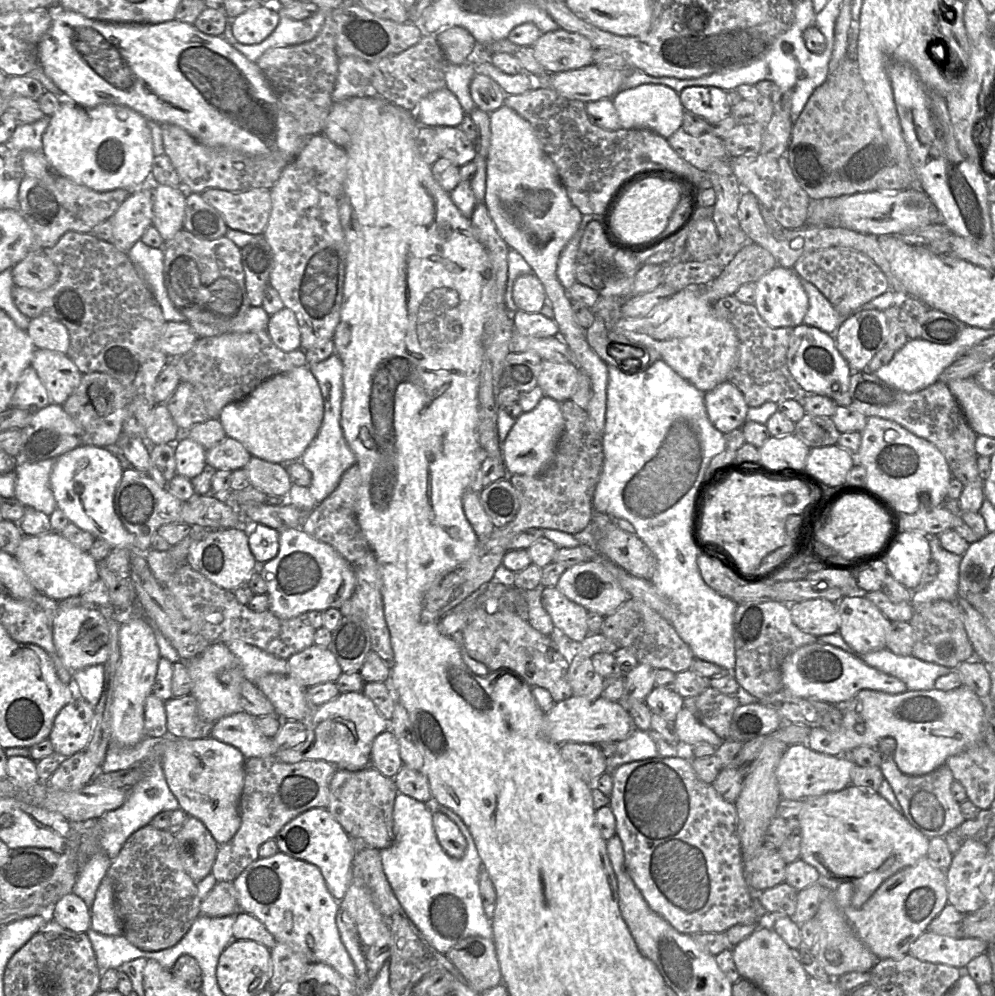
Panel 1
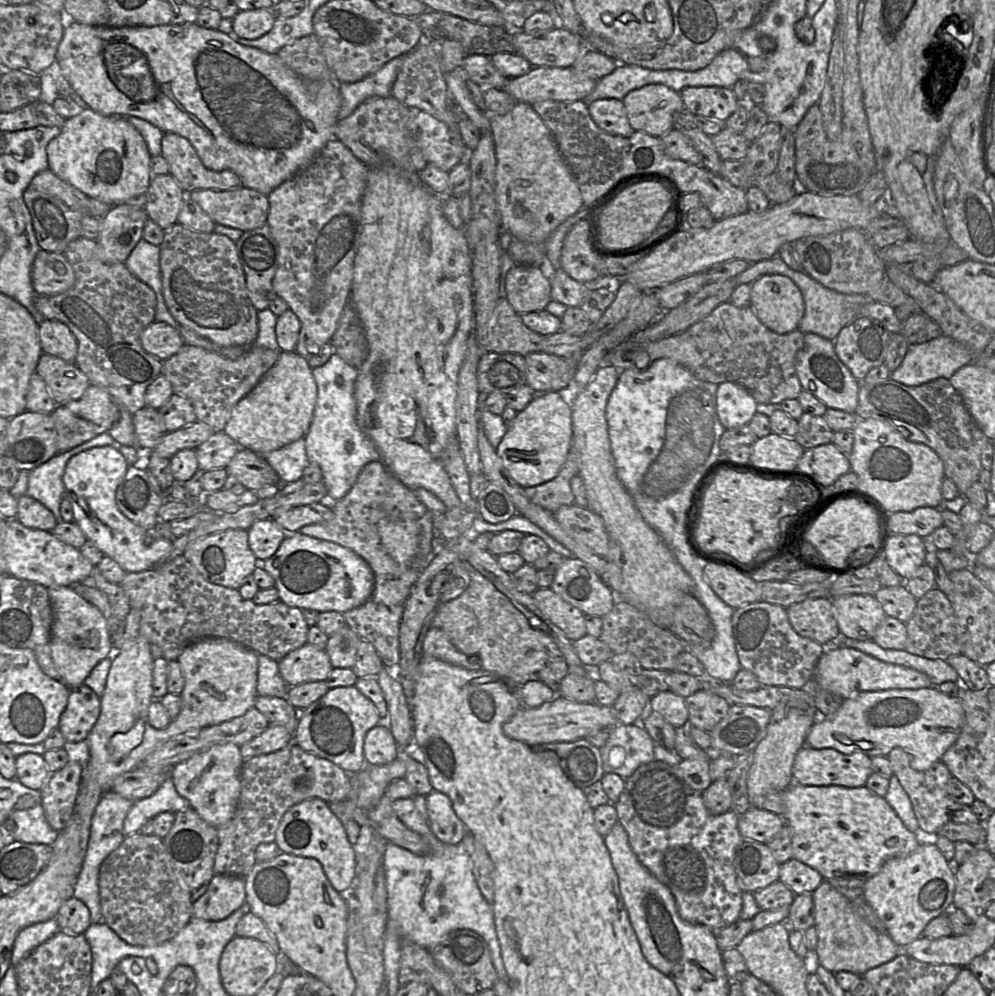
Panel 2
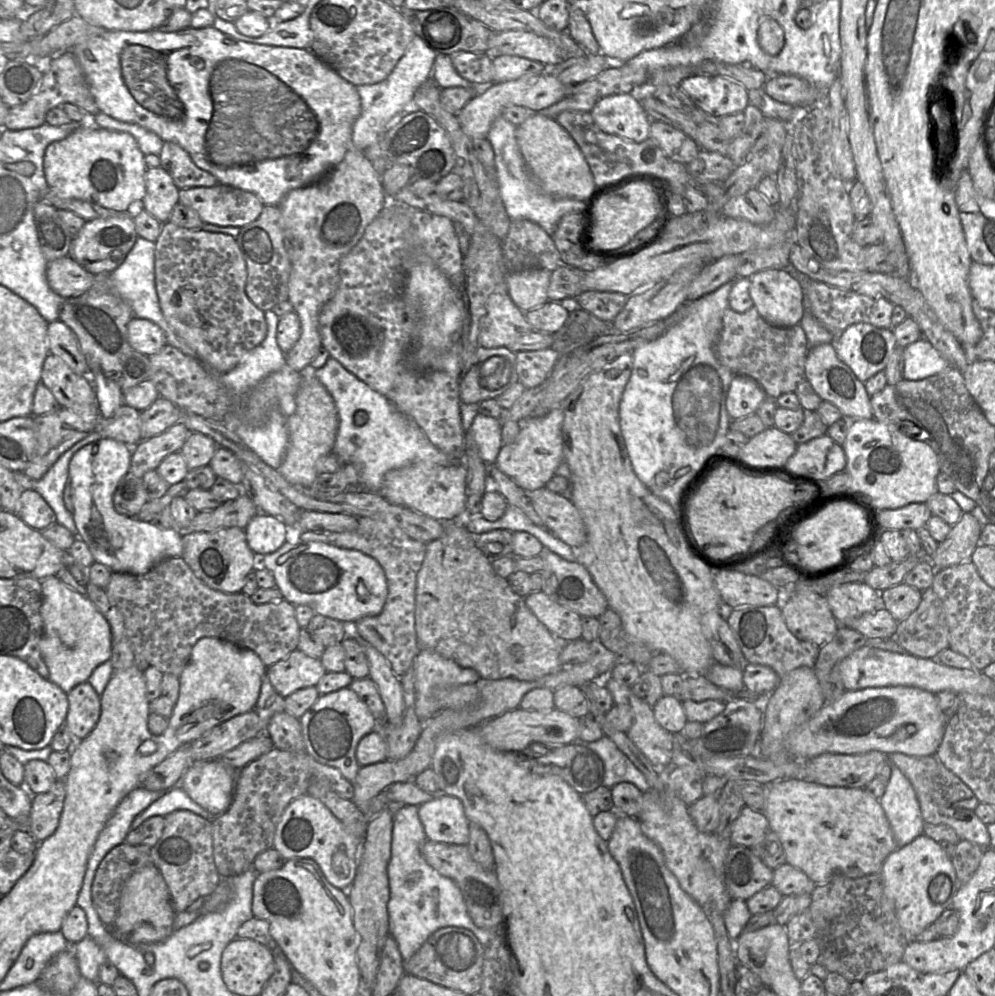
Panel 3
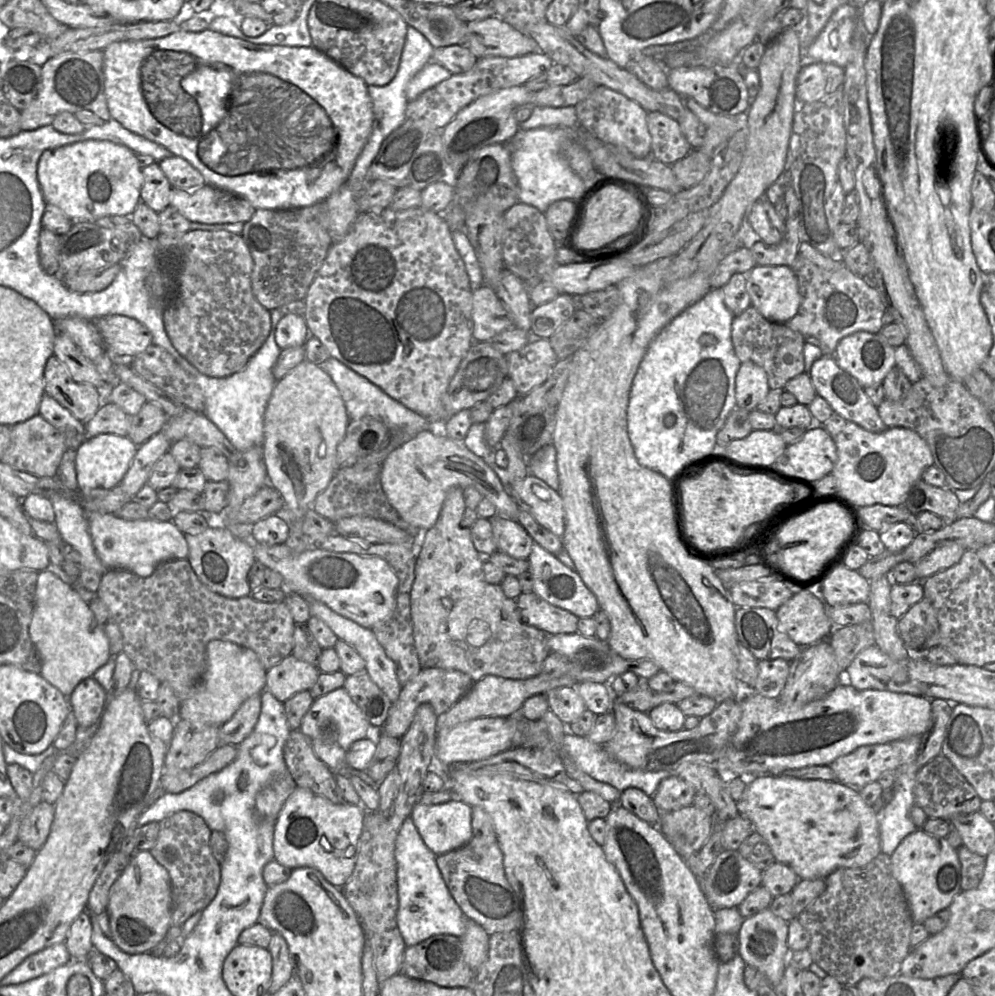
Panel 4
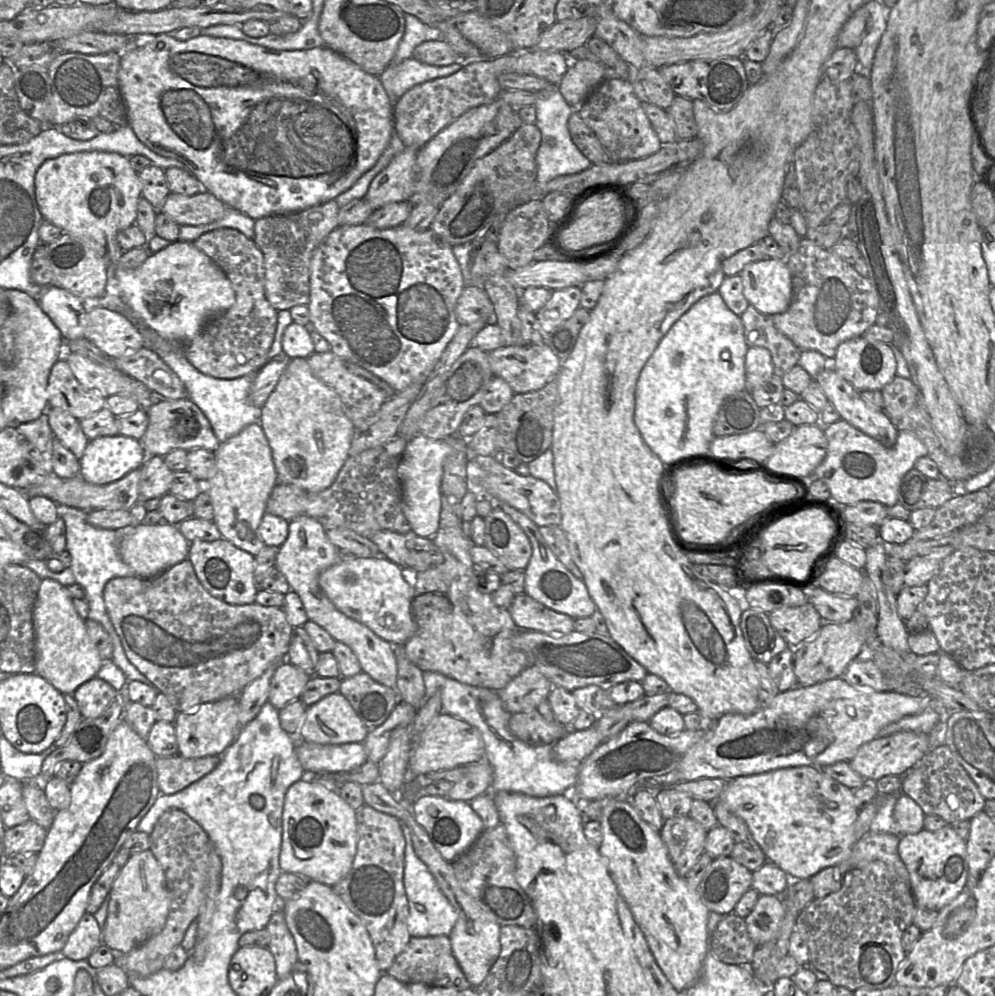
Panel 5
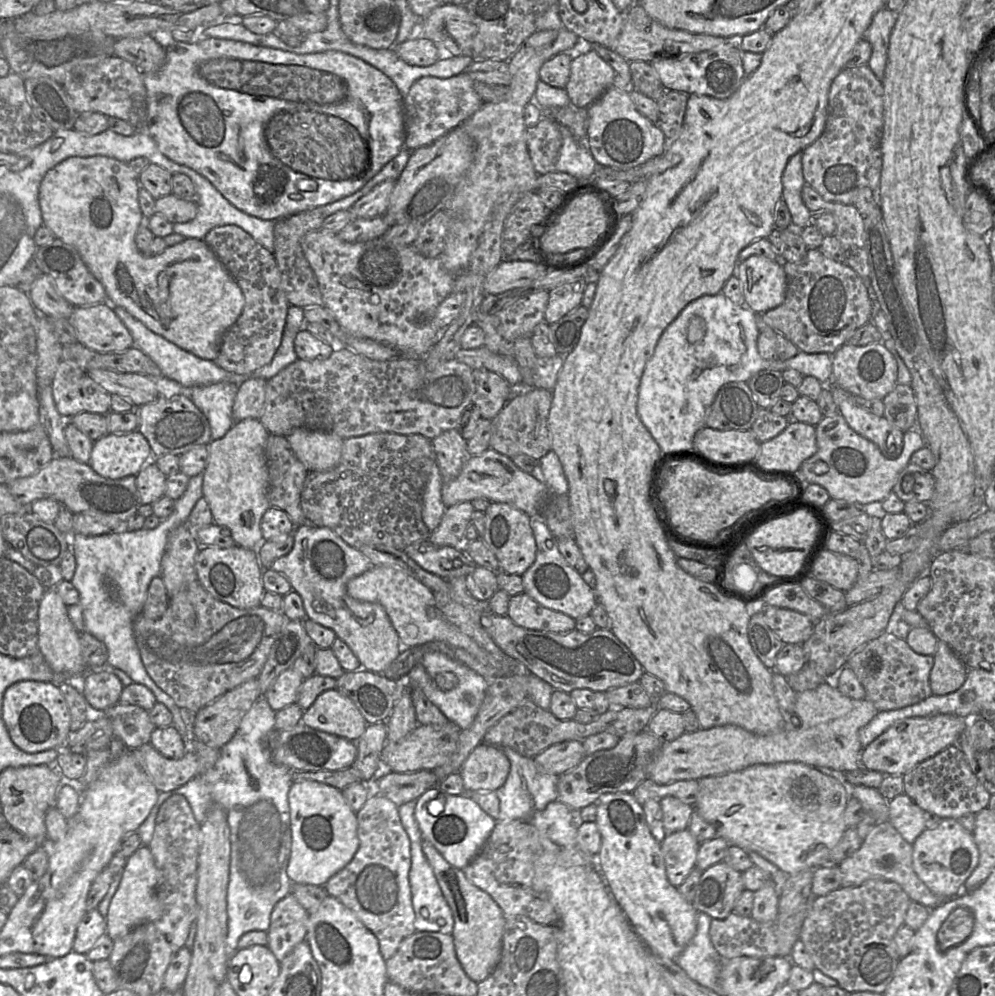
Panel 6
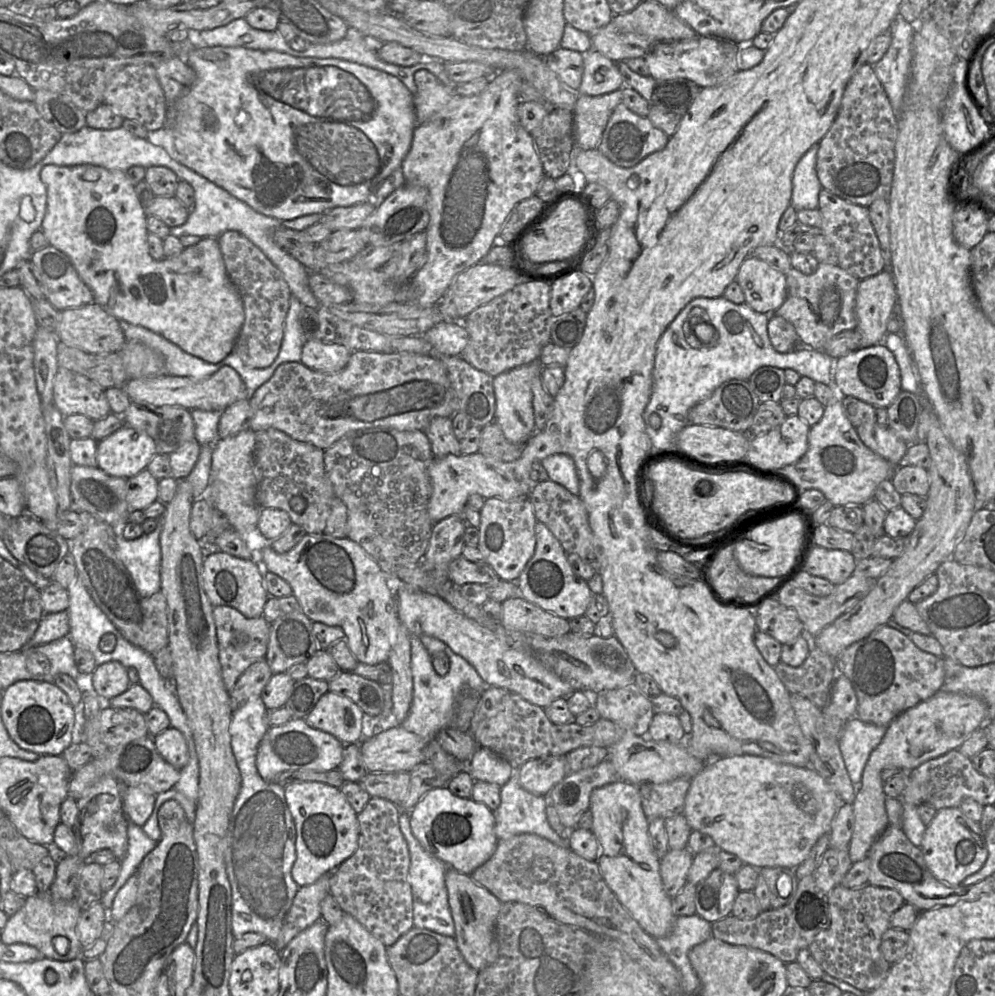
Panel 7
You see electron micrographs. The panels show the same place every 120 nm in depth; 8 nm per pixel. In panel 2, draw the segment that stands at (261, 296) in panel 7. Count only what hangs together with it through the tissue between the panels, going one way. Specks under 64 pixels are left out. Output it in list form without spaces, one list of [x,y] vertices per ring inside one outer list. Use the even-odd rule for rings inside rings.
[[[180,223],[164,230],[160,244],[162,292],[173,318],[219,346],[253,346],[258,334],[257,309],[248,296],[246,278],[239,260],[236,243],[226,235],[197,232]]]

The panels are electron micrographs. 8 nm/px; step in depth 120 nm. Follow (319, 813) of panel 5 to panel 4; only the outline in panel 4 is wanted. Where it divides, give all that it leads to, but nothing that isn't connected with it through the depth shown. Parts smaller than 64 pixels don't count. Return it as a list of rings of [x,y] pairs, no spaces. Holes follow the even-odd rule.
[[[297,787],[286,800],[275,824],[274,859],[295,869],[312,867],[336,887],[343,887],[353,873],[366,810],[362,805],[336,804],[309,789]]]

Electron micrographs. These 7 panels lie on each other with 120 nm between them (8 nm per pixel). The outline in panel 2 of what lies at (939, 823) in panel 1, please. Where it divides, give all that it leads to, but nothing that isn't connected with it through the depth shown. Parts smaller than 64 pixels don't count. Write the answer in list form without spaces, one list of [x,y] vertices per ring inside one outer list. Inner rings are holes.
[[[893,748],[886,758],[889,761],[893,775],[895,775],[907,793],[919,825],[919,832],[924,836],[938,836],[937,831],[945,824],[974,824],[979,819],[970,806],[960,804],[951,799],[947,793],[947,783],[951,773],[941,761],[933,763],[925,771],[916,771],[909,765],[908,755],[900,748]]]

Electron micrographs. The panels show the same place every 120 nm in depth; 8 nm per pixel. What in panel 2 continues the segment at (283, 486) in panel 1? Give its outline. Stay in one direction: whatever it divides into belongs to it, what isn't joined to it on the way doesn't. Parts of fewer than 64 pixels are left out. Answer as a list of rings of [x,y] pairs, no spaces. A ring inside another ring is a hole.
[[[240,449],[232,458],[226,470],[238,481],[252,491],[263,487],[279,487],[280,478],[267,460],[248,449]]]

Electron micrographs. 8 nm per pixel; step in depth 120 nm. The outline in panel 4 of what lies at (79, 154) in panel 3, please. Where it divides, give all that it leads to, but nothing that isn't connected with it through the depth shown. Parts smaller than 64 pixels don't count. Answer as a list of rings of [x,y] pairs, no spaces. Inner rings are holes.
[[[83,140],[45,150],[38,161],[37,179],[46,203],[61,209],[73,223],[94,223],[108,215],[131,217],[144,183],[137,154],[108,140]]]

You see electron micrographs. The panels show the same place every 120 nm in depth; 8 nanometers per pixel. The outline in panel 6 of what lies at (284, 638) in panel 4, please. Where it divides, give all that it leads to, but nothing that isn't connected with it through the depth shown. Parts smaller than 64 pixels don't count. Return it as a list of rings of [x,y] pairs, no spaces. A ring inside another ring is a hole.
[[[198,579],[188,584],[187,597],[197,616],[195,628],[189,628],[180,621],[169,605],[158,620],[148,619],[142,614],[135,616],[133,631],[141,660],[151,679],[179,708],[196,713],[225,693],[259,676],[287,618],[282,611],[274,611],[261,605],[251,609],[238,609],[221,602],[211,596]]]

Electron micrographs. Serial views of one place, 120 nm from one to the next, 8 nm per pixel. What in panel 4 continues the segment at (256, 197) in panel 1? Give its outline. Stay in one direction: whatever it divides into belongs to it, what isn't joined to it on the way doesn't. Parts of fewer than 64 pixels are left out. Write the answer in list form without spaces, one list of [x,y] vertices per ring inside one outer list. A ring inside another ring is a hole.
[[[210,184],[189,190],[172,187],[170,205],[190,222],[203,224],[245,223],[256,210],[246,199]]]

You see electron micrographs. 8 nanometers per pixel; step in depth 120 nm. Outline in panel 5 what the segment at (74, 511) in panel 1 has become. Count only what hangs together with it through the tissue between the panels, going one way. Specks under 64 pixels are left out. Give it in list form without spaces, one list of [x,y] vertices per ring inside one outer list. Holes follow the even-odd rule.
[[[124,435],[101,436],[90,440],[80,459],[80,475],[92,484],[106,485],[118,481],[132,470],[140,468],[148,454],[140,440]],[[162,522],[156,525],[138,523],[127,527],[130,527],[130,531],[119,543],[119,554],[137,577],[153,579],[188,558],[190,542],[177,525]]]

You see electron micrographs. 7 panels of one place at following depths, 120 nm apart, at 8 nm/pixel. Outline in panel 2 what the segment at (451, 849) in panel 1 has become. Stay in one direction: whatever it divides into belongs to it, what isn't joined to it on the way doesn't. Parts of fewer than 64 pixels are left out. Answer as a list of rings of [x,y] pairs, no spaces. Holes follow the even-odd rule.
[[[435,790],[425,798],[428,823],[434,835],[443,843],[459,844],[467,833],[467,828],[456,815],[451,799]]]

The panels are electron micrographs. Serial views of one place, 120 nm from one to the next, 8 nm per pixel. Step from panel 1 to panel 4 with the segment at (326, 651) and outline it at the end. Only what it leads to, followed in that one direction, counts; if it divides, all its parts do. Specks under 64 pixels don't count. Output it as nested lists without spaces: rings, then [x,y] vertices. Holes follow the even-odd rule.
[[[292,654],[266,672],[266,689],[282,703],[299,692],[309,691],[321,673],[317,666]]]

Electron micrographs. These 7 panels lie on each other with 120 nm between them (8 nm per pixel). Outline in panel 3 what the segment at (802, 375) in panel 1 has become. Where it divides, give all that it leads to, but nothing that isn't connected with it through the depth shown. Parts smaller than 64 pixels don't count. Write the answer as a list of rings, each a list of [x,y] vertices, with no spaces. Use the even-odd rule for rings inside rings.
[[[824,343],[809,347],[805,362],[805,378],[819,397],[835,405],[843,417],[851,420],[873,418],[870,396],[864,383],[855,376],[848,365],[839,360],[833,344]]]

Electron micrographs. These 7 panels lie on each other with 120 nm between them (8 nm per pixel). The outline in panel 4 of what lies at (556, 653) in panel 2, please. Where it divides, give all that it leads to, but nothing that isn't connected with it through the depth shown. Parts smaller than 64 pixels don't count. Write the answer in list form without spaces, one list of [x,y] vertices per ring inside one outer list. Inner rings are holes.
[[[452,487],[446,494],[440,515],[433,527],[423,531],[418,540],[415,578],[410,603],[413,635],[422,668],[443,668],[468,674],[474,682],[484,676],[495,675],[523,680],[537,676],[544,660],[551,653],[547,634],[526,624],[515,599],[507,598],[500,584],[489,584],[484,579],[485,558],[474,547],[470,528],[462,526],[466,509],[464,488]]]

